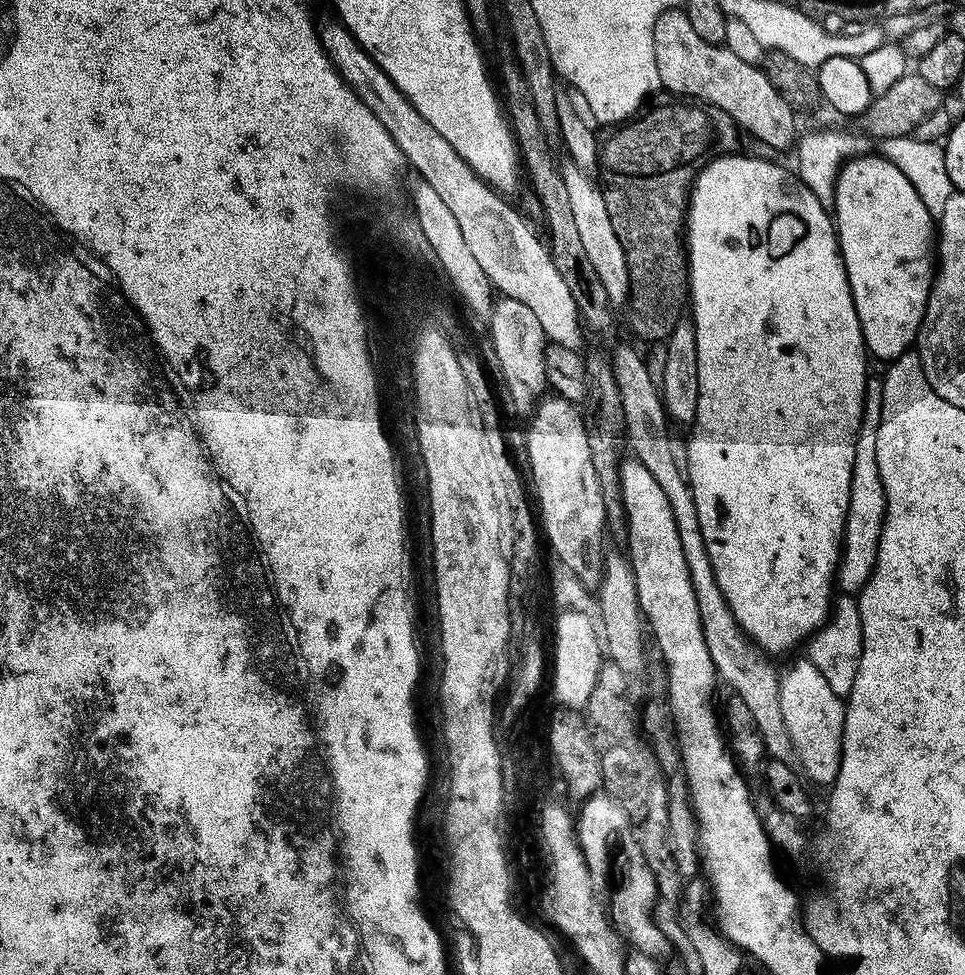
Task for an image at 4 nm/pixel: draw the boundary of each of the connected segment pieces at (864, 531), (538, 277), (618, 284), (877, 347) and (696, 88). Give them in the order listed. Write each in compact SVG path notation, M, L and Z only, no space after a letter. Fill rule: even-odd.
M869 379L864 391L864 417L858 430L854 450L854 474L850 482L850 506L844 519L844 538L840 549L840 567L836 570L835 583L839 591L856 596L864 588L864 583L876 565L876 555L880 545L880 535L886 514L886 490L882 486L882 474L878 470L878 442L876 432L880 428L882 414L883 379Z
M333 22L324 29L321 27L318 35L324 53L332 59L337 72L356 92L356 97L372 111L374 118L378 118L378 122L386 126L407 165L418 171L416 173L419 177L428 182L449 207L467 247L482 267L493 289L503 297L516 299L523 305L530 306L551 343L579 349L585 332L580 312L576 309L573 294L567 289L562 274L554 266L552 253L541 237L539 240L519 212L505 201L507 199L481 179L454 150L454 146L414 109L413 104L372 61L370 54L348 33L343 24Z
M571 158L559 165L562 178L566 182L566 194L570 198L570 210L574 213L574 223L578 226L578 234L582 238L582 246L590 258L590 266L594 266L594 274L598 274L606 298L614 306L620 306L628 299L628 271L626 270L626 254L622 254L622 242L618 242L618 234L614 234L614 226L610 226L610 214L606 214L606 202L600 186L590 177L585 169L580 168Z
M869 154L867 156L854 156L852 159L845 160L844 164L840 166L840 172L836 180L834 223L836 234L840 238L840 257L844 260L844 269L850 282L858 322L862 326L864 347L875 359L877 356L878 359L884 360L883 362L896 360L903 352L909 351L915 345L916 335L920 333L920 323L923 322L926 314L926 302L934 279L934 218L926 210L922 198L918 198L918 190L914 190L910 179L906 178L894 162L887 160L881 154Z
M680 8L666 10L654 22L654 62L658 62L658 78L665 93L673 92L673 97L691 98L726 110L737 128L779 150L791 149L797 143L797 113L774 90L774 82L770 82L763 67L742 62L738 54L723 44L706 42L690 26L690 18Z

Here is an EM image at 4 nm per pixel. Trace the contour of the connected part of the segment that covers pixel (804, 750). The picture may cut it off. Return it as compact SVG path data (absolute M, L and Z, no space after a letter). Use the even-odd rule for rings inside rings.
M801 658L797 664L783 669L780 677L780 701L782 714L786 714L786 728L790 730L790 738L796 747L799 765L804 766L803 773L818 784L835 784L845 748L845 701L830 690L829 683L807 658Z

